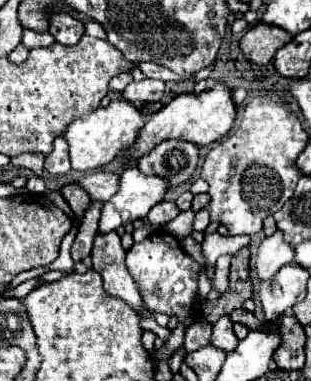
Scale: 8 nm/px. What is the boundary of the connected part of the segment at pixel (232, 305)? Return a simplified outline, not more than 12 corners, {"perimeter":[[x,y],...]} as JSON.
{"perimeter":[[247,246],[233,254],[227,290],[201,308],[209,324],[253,298]]}

